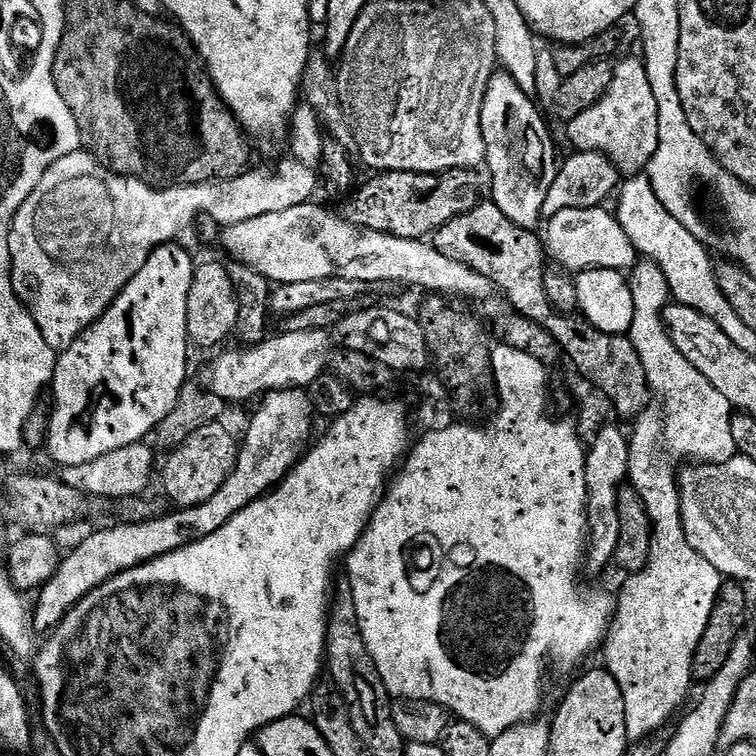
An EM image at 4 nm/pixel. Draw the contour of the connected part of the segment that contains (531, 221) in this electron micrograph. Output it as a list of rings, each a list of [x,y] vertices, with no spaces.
[[[498,70],[492,75],[492,81],[490,86],[486,90],[486,98],[484,99],[484,106],[482,108],[482,134],[484,135],[484,141],[486,142],[486,154],[488,159],[486,161],[486,169],[492,175],[492,196],[490,196],[491,203],[498,206],[498,210],[502,210],[502,214],[506,214],[506,218],[510,218],[510,222],[514,222],[518,226],[523,228],[535,229],[536,223],[542,220],[544,216],[544,203],[546,202],[546,196],[550,194],[550,186],[554,186],[554,178],[556,177],[556,169],[558,167],[558,159],[556,160],[556,144],[552,141],[552,132],[548,129],[548,124],[544,121],[544,116],[539,112],[537,101],[533,99],[531,95],[523,92],[519,88],[518,82],[510,76],[505,70]]]

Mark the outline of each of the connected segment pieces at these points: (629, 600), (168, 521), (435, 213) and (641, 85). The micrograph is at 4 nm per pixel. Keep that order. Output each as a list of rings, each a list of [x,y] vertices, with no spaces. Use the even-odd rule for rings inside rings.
[[[647,258],[641,259],[636,267],[631,269],[630,283],[634,294],[636,317],[632,323],[630,339],[638,350],[638,358],[642,358],[642,366],[646,370],[649,389],[660,395],[668,417],[664,420],[664,428],[640,428],[630,440],[632,457],[628,459],[627,472],[630,484],[640,494],[645,508],[648,510],[652,523],[652,549],[649,552],[648,565],[641,572],[627,577],[624,589],[618,592],[618,607],[614,623],[608,630],[602,645],[604,652],[603,663],[608,672],[614,674],[618,686],[622,686],[622,698],[626,702],[626,734],[629,741],[639,742],[655,737],[656,732],[680,707],[685,707],[684,699],[688,696],[688,687],[694,684],[692,659],[715,600],[719,596],[722,585],[720,572],[686,538],[686,530],[680,513],[680,489],[678,487],[678,467],[676,460],[684,462],[699,462],[700,464],[721,464],[733,460],[737,456],[732,417],[734,409],[725,396],[702,374],[690,366],[690,362],[680,353],[664,325],[664,309],[670,303],[668,279],[659,265]]]
[[[283,388],[267,393],[262,403],[264,405],[253,414],[252,421],[248,424],[244,440],[242,436],[242,447],[236,453],[236,469],[228,475],[214,498],[206,498],[206,502],[196,508],[172,510],[169,516],[161,514],[155,520],[147,520],[141,524],[120,522],[117,523],[117,528],[101,527],[82,546],[69,551],[61,559],[54,578],[50,578],[50,582],[39,589],[35,597],[36,604],[34,600],[32,625],[36,627],[37,633],[51,633],[66,618],[68,611],[82,602],[82,598],[86,598],[90,590],[102,586],[102,582],[222,530],[222,526],[226,526],[226,522],[230,522],[234,514],[250,506],[250,502],[267,496],[279,485],[310,447],[313,439],[314,400],[307,391]]]
[[[455,168],[452,172],[381,172],[373,175],[373,180],[368,180],[359,185],[355,189],[355,193],[348,197],[345,206],[342,209],[342,215],[349,224],[353,224],[356,228],[369,228],[375,232],[381,232],[382,234],[390,234],[394,238],[406,238],[407,240],[424,240],[431,237],[442,226],[446,226],[446,222],[450,222],[454,218],[458,218],[462,214],[466,214],[470,210],[474,210],[482,202],[482,196],[480,196],[480,175],[479,171],[470,168]]]
[[[643,59],[619,61],[610,90],[586,114],[567,121],[568,140],[578,152],[601,152],[625,177],[641,175],[658,150],[658,98],[650,90]]]

